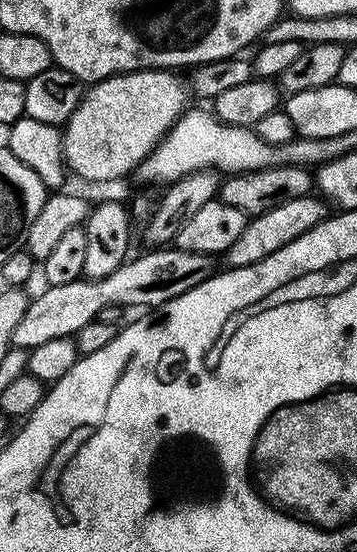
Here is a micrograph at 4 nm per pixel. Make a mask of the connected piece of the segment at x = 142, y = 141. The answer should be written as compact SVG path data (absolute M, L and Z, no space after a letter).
M142 68L141 71L113 75L93 84L64 125L62 148L69 172L86 181L114 181L129 172L131 174L189 108L189 88L184 79L182 81L175 75L168 69Z

